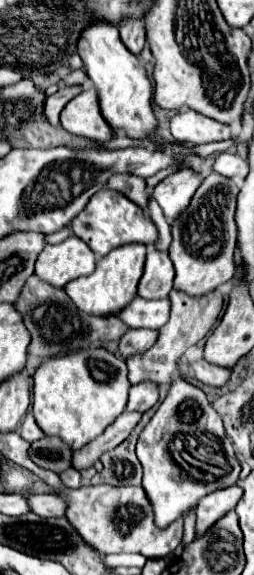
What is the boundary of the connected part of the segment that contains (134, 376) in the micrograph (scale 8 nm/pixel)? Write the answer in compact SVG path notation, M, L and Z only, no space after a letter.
M172 289L170 295L170 319L166 325L162 325L158 329L158 339L156 345L152 345L148 351L136 355L136 357L128 357L126 365L128 365L128 381L132 385L140 383L140 381L154 381L154 383L170 383L172 375L176 375L178 371L178 361L182 357L182 353L196 345L200 339L204 339L208 335L208 331L214 327L220 311L222 311L222 293L220 291L210 291L202 297L190 297L184 291Z

